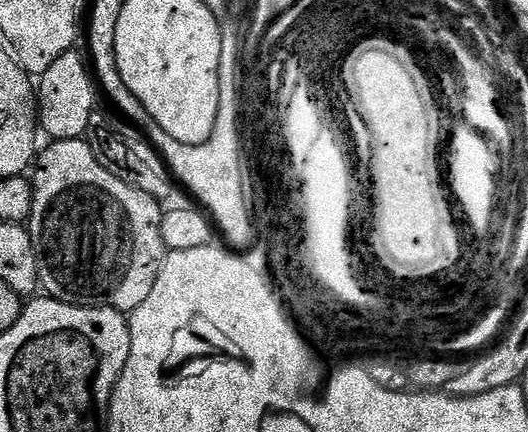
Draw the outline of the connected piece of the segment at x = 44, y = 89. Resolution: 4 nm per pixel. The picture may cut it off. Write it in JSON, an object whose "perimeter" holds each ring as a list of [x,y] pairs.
{"perimeter":[[[78,51],[60,55],[60,59],[56,59],[56,63],[52,63],[52,67],[48,67],[48,71],[41,74],[37,82],[38,119],[41,132],[45,136],[47,133],[47,138],[55,141],[77,141],[95,120],[96,81],[92,76],[92,69],[87,58],[83,54],[82,57]]]}

